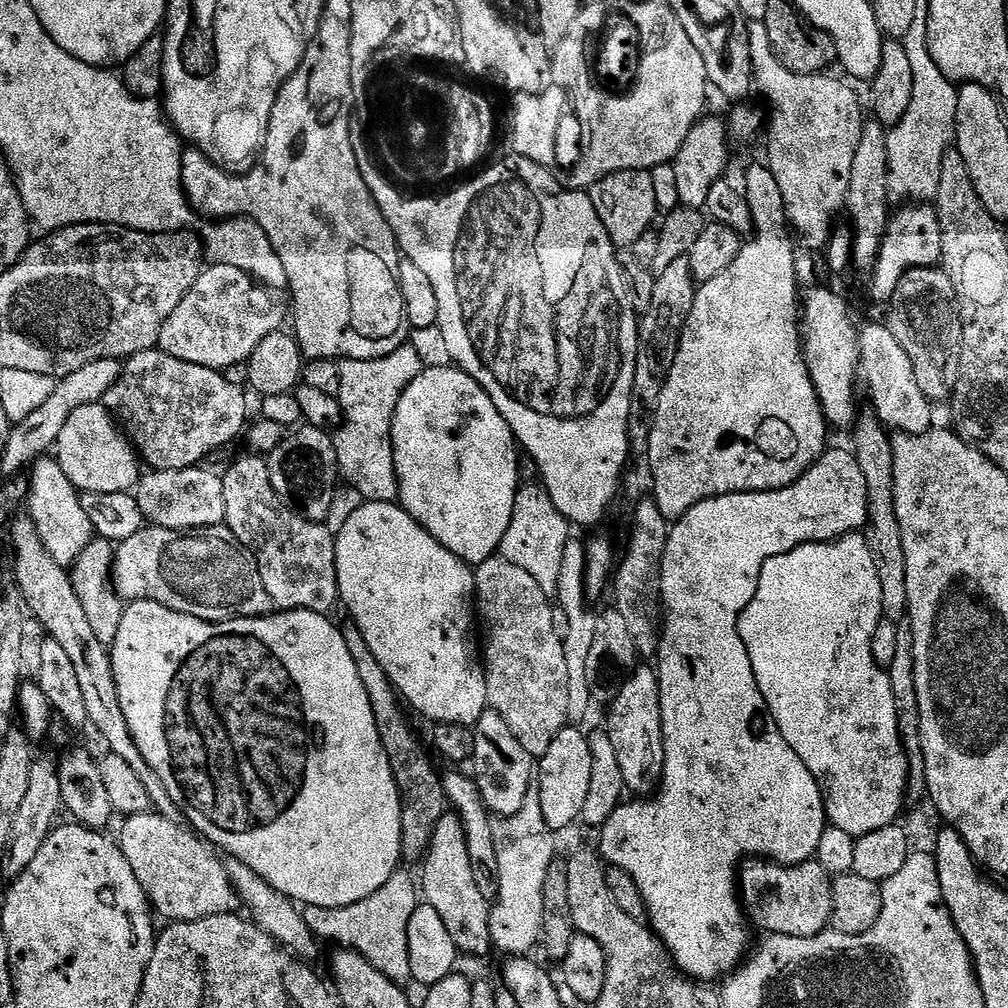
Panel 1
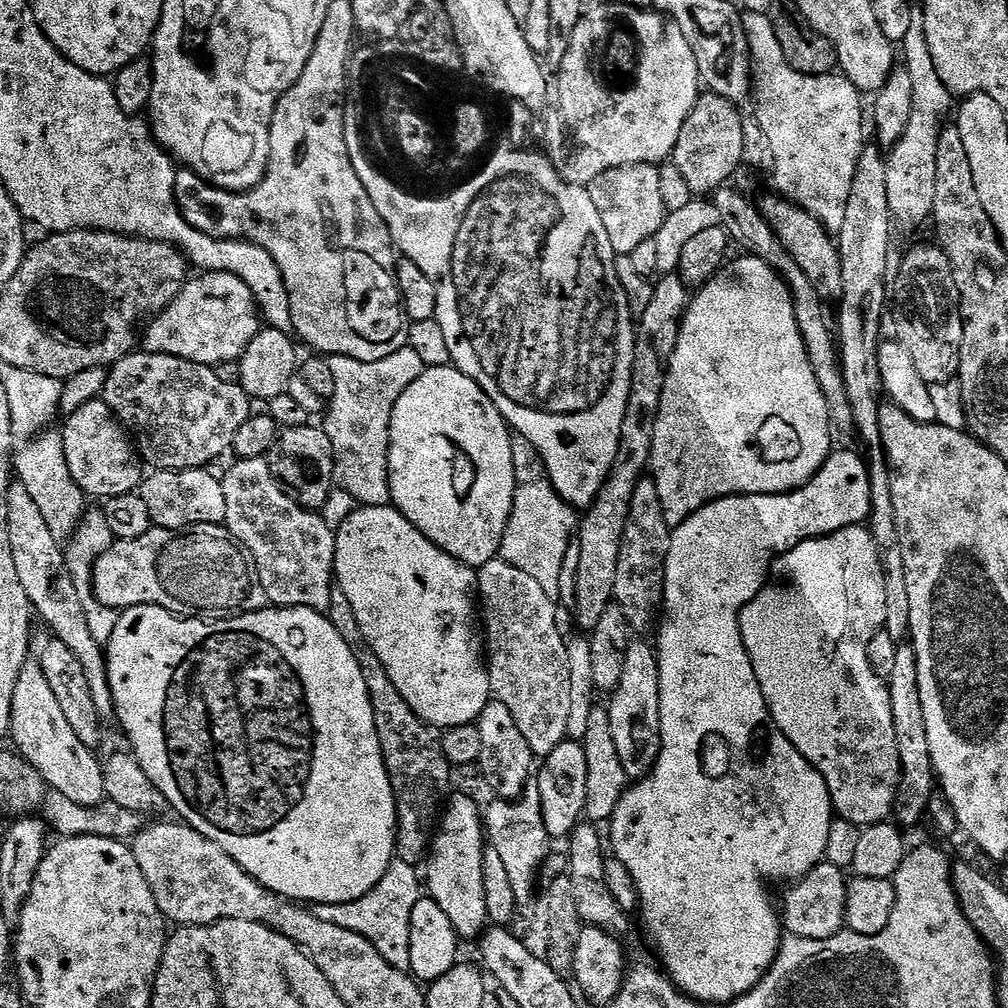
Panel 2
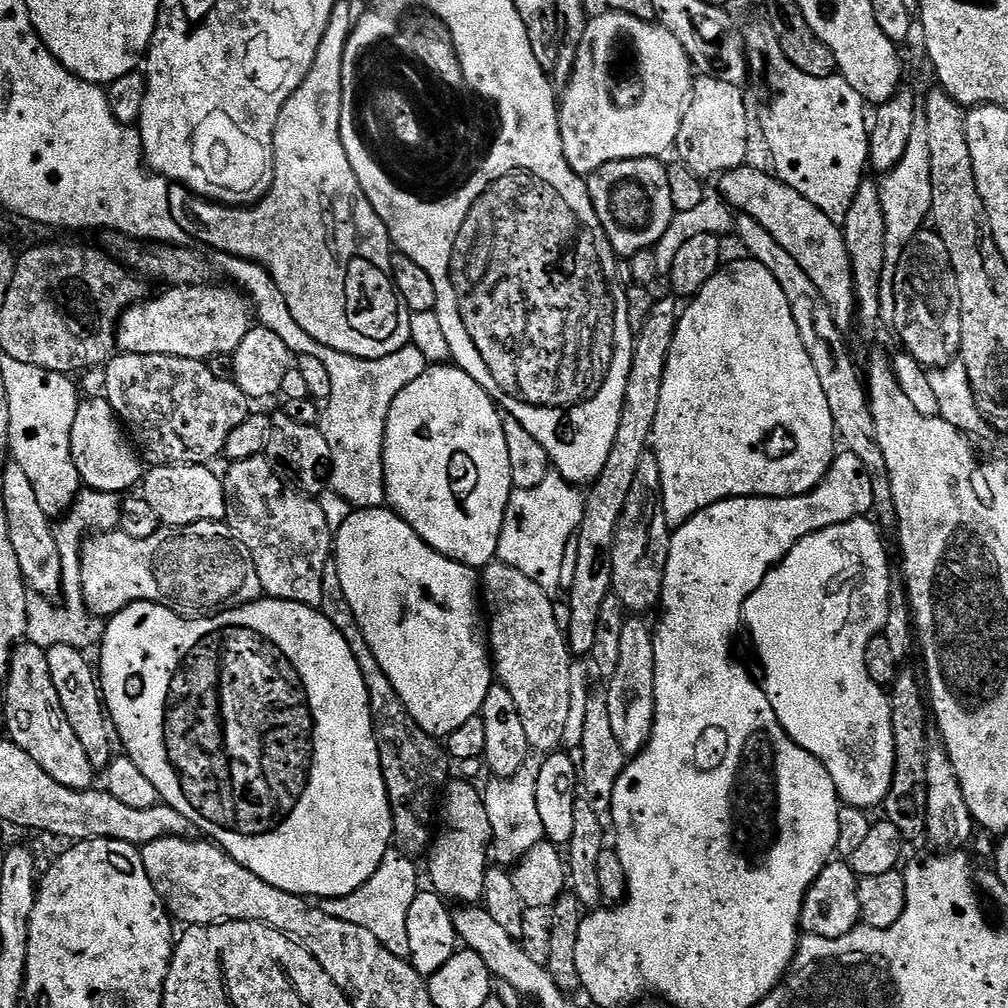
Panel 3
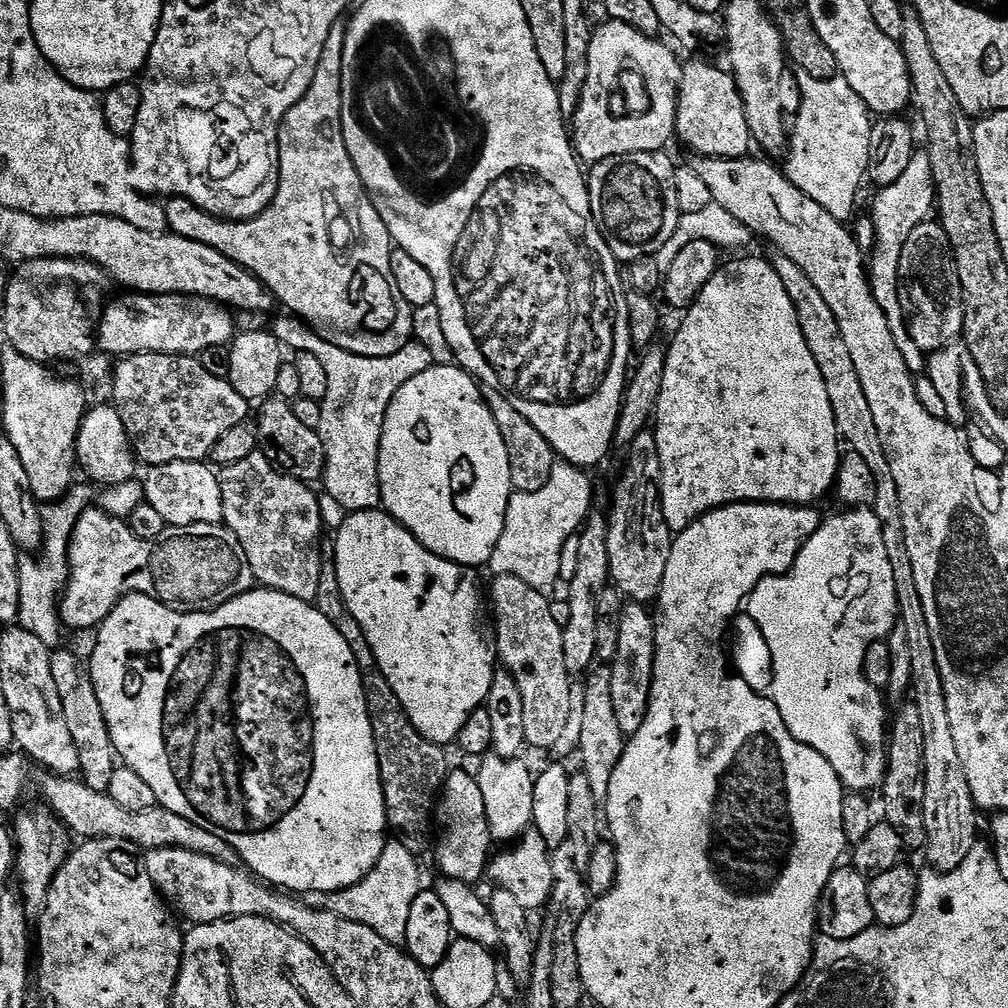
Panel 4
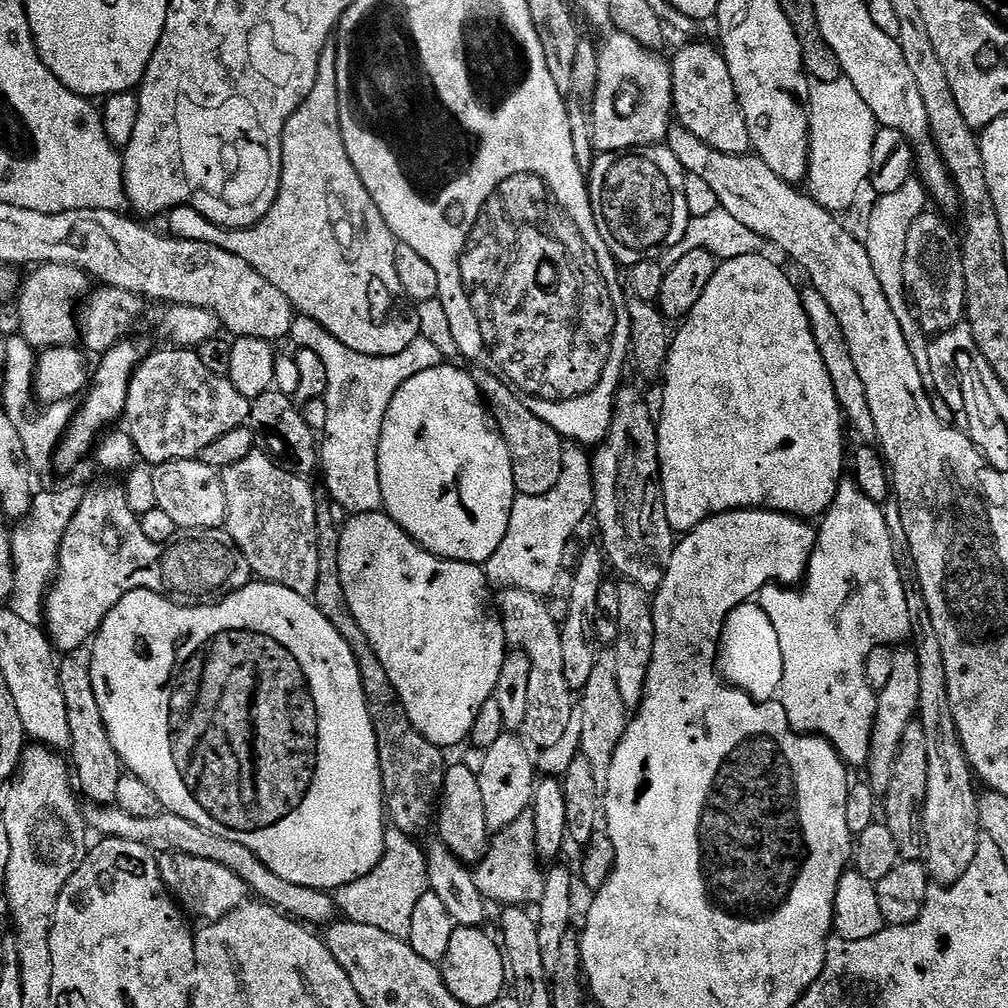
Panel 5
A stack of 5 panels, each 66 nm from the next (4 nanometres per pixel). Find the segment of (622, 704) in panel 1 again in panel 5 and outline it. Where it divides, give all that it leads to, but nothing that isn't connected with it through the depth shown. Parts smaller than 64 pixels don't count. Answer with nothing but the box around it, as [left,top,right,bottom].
[612,580,654,709]

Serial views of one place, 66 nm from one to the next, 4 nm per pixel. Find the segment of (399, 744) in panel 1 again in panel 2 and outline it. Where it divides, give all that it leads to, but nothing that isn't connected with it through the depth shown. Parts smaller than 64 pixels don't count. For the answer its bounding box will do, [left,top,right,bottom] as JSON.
[326,586,454,865]

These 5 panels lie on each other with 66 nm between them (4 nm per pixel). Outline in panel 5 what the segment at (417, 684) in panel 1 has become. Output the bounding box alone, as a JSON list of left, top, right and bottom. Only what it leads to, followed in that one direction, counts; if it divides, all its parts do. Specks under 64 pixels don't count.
[338,510,506,750]

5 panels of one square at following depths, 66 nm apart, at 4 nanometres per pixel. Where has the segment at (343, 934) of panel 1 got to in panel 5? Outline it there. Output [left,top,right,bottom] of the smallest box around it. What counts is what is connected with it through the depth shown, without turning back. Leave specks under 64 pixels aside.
[334,831,429,937]

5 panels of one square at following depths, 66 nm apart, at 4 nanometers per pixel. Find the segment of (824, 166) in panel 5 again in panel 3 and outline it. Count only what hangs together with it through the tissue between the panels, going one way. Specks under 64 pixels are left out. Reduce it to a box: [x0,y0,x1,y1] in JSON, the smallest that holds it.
[758,22,870,226]

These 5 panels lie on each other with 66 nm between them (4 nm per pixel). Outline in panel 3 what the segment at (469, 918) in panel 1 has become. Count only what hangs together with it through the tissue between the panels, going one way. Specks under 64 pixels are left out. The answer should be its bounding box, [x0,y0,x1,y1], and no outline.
[428,779,492,904]

